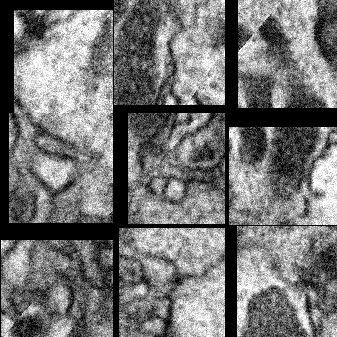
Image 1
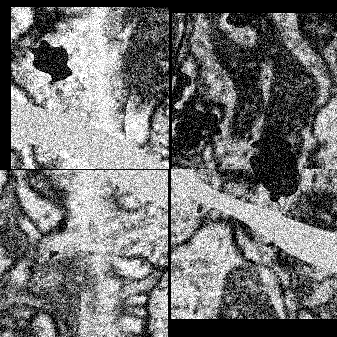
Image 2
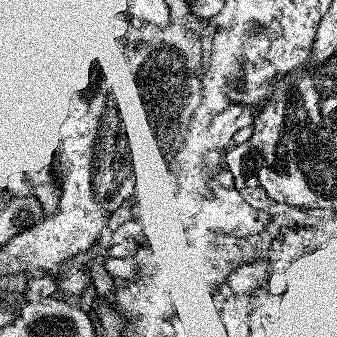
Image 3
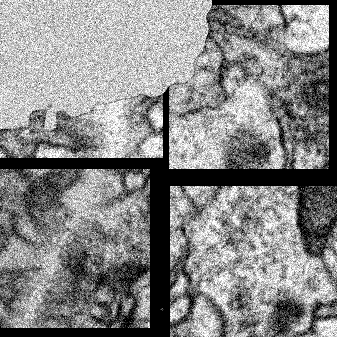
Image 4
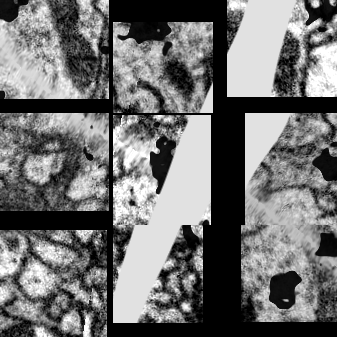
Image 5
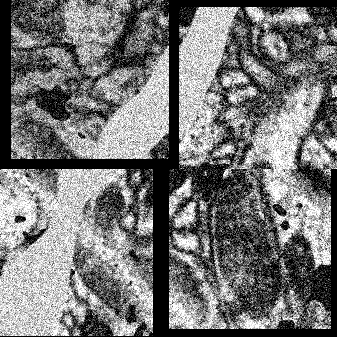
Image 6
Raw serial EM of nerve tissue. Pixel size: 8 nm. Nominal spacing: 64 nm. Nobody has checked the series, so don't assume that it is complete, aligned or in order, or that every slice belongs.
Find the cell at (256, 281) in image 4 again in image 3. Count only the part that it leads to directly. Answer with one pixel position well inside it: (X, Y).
(265, 38)

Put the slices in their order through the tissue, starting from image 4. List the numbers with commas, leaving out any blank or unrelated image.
4, 5, 1, 2, 6, 3

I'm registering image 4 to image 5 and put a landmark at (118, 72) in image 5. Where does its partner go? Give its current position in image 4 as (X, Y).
(200, 262)

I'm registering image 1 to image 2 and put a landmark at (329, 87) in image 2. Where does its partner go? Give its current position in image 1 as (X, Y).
(329, 134)

